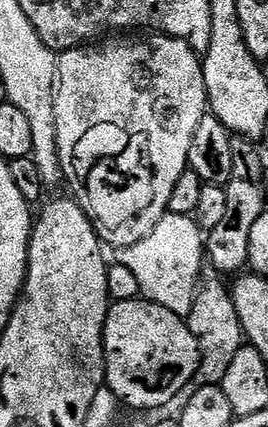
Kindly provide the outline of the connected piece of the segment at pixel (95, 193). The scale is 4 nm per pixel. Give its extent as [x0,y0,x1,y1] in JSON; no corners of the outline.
[55,32,209,248]

